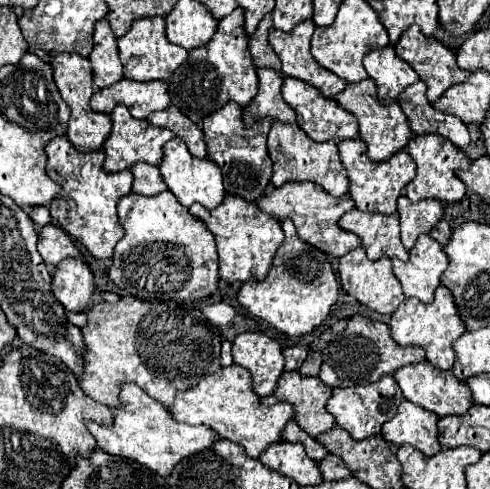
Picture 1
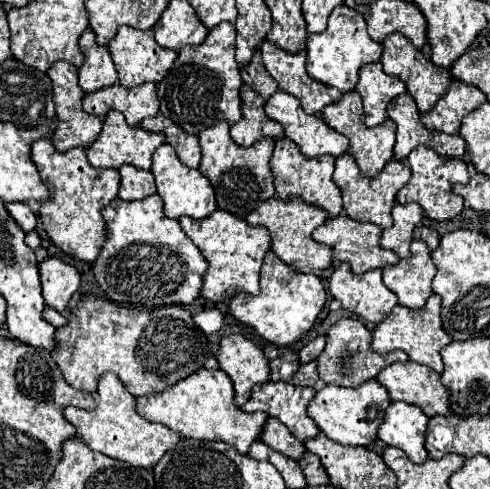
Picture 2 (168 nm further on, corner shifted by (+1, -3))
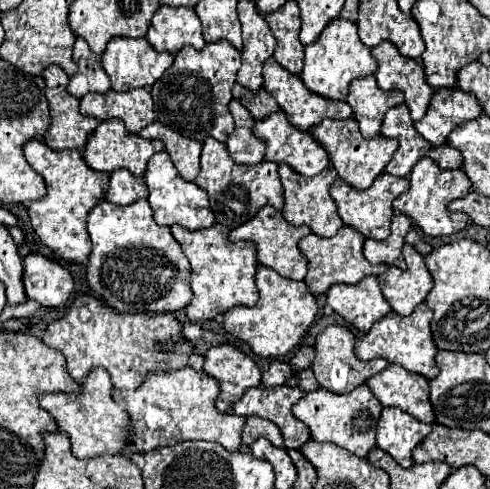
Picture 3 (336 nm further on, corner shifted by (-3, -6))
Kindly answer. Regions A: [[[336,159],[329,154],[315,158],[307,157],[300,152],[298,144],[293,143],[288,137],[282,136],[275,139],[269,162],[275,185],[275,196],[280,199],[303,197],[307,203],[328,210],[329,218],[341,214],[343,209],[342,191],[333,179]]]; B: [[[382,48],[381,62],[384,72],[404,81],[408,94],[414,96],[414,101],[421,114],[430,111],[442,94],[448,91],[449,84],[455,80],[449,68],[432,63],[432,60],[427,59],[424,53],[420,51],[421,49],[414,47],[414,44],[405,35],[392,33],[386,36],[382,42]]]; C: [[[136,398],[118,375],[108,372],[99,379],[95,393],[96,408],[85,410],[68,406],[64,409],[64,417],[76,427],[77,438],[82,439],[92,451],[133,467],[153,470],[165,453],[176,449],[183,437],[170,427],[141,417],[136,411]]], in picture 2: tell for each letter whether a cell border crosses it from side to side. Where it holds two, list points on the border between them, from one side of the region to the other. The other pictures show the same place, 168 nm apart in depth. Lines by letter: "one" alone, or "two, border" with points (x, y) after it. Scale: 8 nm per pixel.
A: one
B: one
C: one

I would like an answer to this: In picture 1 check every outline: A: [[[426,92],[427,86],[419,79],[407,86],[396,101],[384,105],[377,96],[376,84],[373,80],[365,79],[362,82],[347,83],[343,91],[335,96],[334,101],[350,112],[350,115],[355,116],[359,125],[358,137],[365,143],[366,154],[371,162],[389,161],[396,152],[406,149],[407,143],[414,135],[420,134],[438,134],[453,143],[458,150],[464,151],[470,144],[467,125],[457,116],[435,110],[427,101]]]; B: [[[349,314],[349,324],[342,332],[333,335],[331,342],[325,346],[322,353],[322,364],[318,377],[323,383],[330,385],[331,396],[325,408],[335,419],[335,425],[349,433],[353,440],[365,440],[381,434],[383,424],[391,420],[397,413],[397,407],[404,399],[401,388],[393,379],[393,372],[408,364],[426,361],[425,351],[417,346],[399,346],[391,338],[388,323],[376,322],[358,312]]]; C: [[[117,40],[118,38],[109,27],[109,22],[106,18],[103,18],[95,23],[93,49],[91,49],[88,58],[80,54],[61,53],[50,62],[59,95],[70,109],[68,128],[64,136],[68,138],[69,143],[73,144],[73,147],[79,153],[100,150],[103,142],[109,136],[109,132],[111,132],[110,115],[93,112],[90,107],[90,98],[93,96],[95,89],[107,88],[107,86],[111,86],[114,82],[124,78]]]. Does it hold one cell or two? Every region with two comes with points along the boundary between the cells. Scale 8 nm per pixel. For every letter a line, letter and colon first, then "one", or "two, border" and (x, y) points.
A: two, border (396, 100), (400, 110), (406, 117), (408, 127), (414, 134)
B: two, border (392, 375), (386, 373), (375, 381), (364, 385), (335, 386), (332, 389)
C: two, border (88, 58), (90, 61), (92, 84), (95, 88)

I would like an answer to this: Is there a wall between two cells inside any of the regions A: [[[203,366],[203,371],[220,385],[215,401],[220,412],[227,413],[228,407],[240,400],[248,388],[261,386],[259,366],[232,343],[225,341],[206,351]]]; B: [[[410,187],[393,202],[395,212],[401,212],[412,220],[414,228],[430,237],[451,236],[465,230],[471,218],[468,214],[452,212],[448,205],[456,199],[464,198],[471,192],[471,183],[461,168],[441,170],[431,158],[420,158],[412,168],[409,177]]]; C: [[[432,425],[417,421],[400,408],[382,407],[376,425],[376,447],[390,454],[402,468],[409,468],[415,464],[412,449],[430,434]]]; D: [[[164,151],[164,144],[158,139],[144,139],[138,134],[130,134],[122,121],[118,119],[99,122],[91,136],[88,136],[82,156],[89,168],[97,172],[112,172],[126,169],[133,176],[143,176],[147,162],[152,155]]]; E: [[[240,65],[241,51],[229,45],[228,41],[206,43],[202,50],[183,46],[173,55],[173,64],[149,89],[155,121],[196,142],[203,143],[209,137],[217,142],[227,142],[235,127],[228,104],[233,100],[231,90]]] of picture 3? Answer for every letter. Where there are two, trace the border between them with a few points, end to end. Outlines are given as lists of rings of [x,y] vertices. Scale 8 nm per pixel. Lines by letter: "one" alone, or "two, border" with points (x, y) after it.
A: one
B: one
C: one
D: one
E: one

